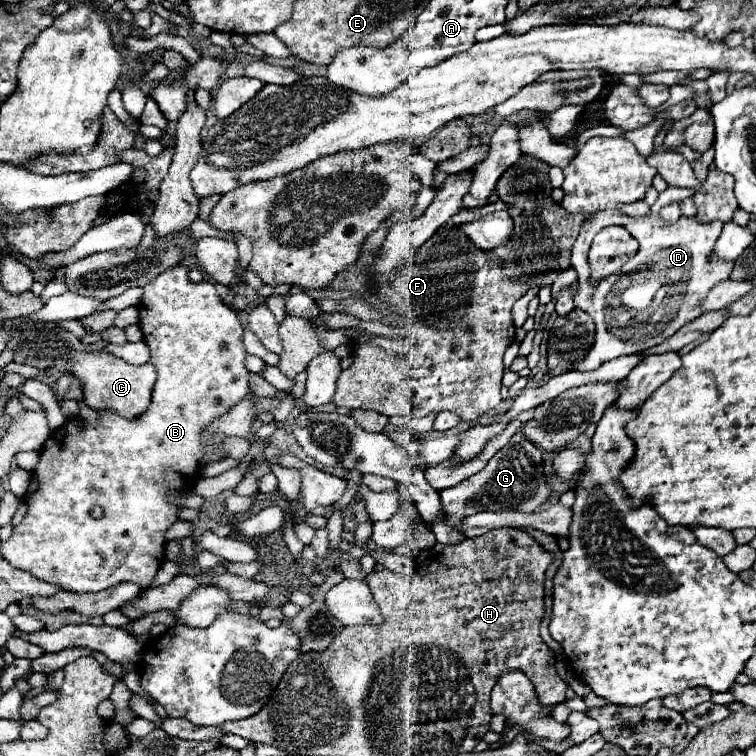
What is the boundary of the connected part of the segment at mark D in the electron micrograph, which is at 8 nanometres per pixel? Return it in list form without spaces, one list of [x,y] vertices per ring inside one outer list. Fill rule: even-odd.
[[[616,211],[590,213],[572,247],[571,262],[580,281],[580,291],[574,297],[574,305],[594,319],[596,339],[592,351],[588,351],[588,355],[576,363],[574,369],[594,371],[602,363],[612,361],[620,355],[656,347],[674,335],[680,327],[696,319],[700,315],[700,303],[706,293],[718,281],[724,281],[732,271],[732,263],[708,261],[708,255],[720,237],[720,231],[722,223],[698,223],[696,217],[680,217],[672,225],[660,225],[656,215],[634,219]],[[608,225],[626,227],[640,243],[640,249],[618,273],[606,277],[590,289],[588,252],[594,235]]]

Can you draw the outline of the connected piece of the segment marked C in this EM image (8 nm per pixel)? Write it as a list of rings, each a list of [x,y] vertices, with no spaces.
[[[16,317],[4,321],[4,331],[10,333],[6,347],[12,349],[16,363],[24,363],[36,369],[50,369],[60,375],[64,373],[74,375],[84,389],[84,401],[90,409],[108,407],[124,417],[136,417],[140,415],[140,411],[148,407],[150,393],[156,381],[156,369],[150,363],[130,365],[124,359],[106,353],[104,349],[86,351],[88,345],[84,341],[80,341],[70,331],[58,327],[56,323],[40,325],[28,323],[26,317]]]

